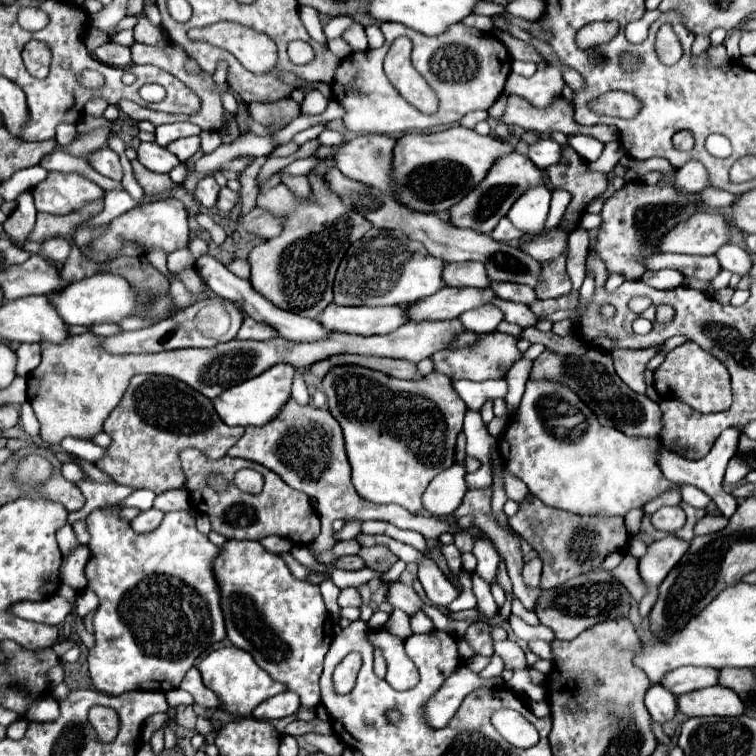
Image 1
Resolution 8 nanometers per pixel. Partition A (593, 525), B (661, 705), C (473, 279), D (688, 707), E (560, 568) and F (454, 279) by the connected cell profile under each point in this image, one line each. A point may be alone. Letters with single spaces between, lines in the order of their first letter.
A E
B
C F
D

